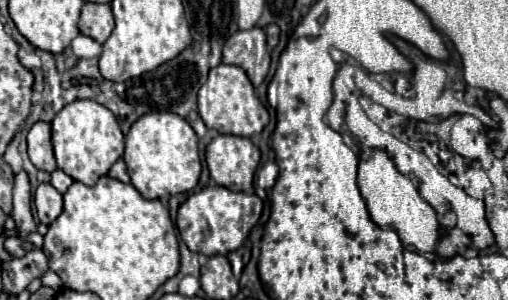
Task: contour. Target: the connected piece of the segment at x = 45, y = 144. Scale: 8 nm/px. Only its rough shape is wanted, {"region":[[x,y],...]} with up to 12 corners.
{"region":[[48,122],[28,132],[28,156],[38,170],[56,170]]}

